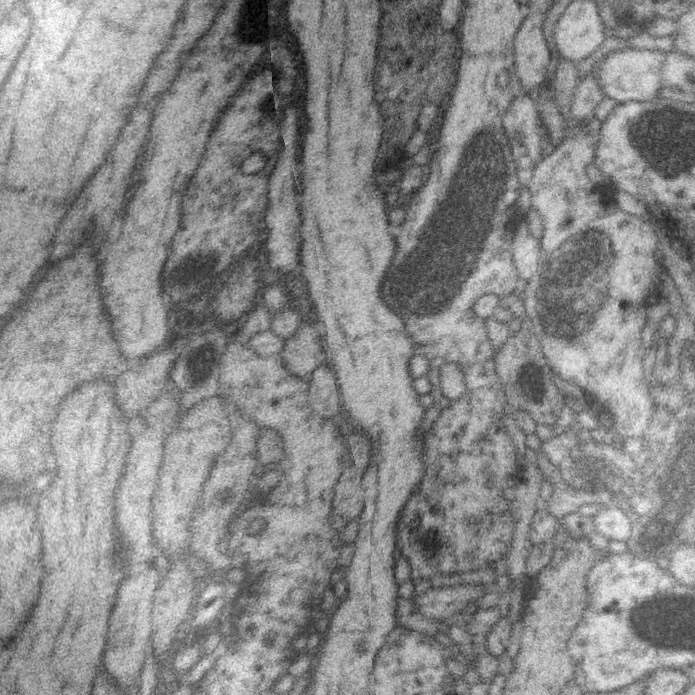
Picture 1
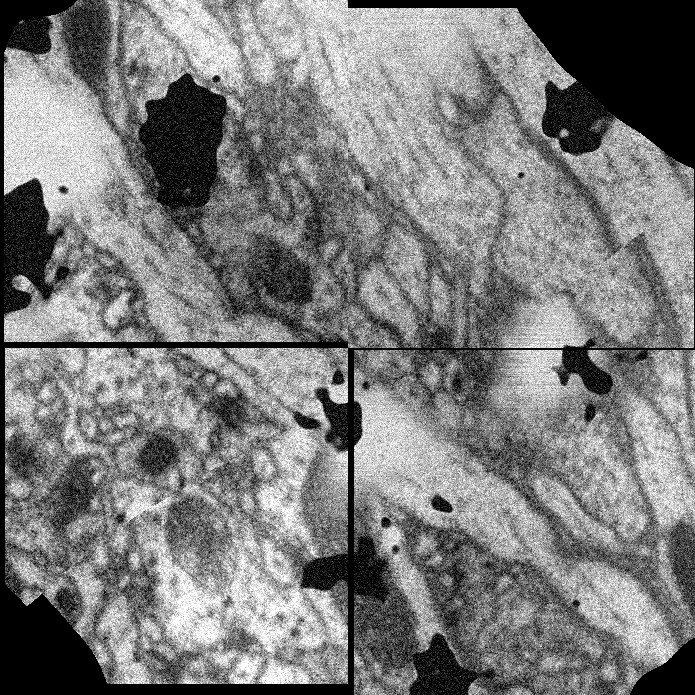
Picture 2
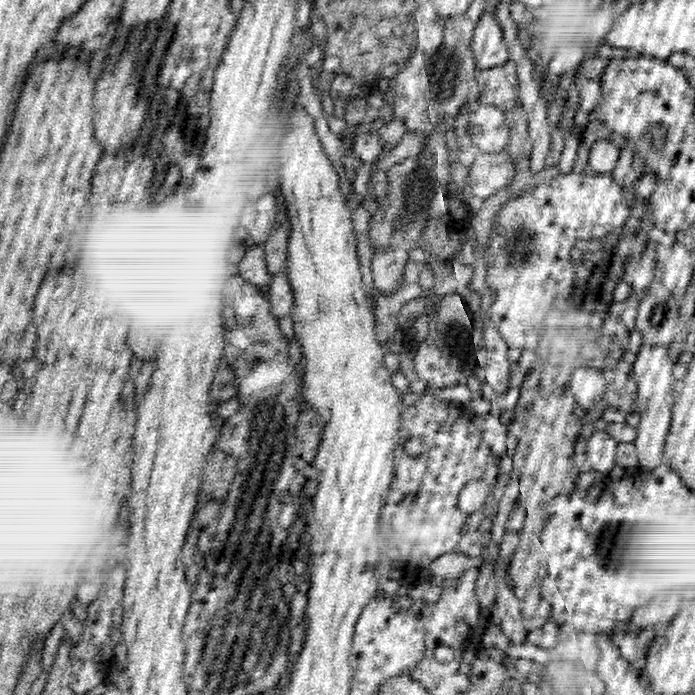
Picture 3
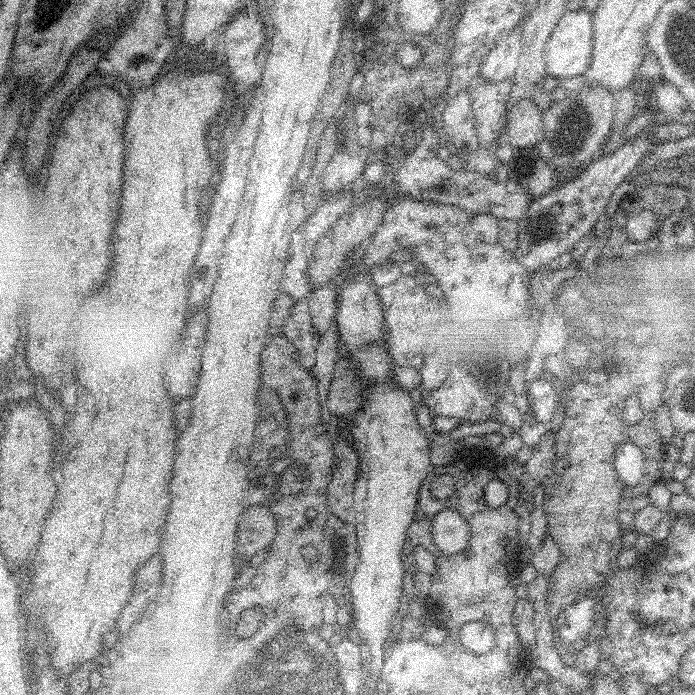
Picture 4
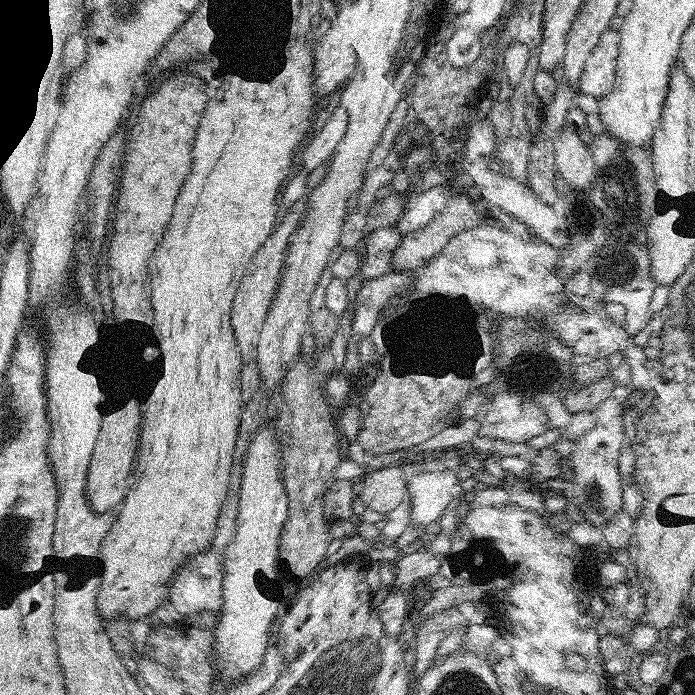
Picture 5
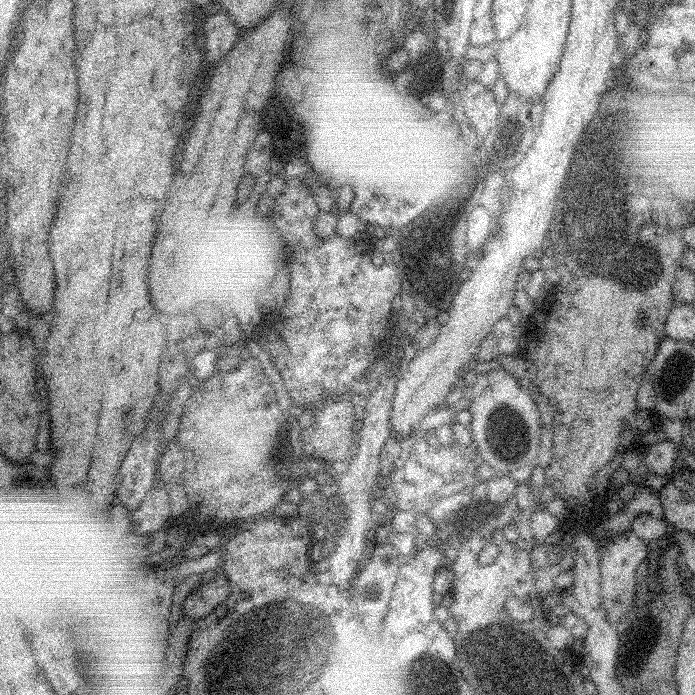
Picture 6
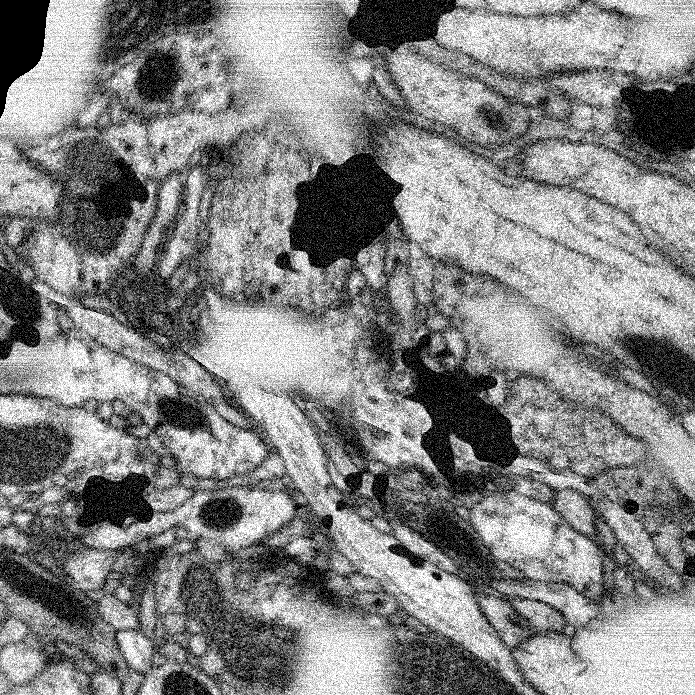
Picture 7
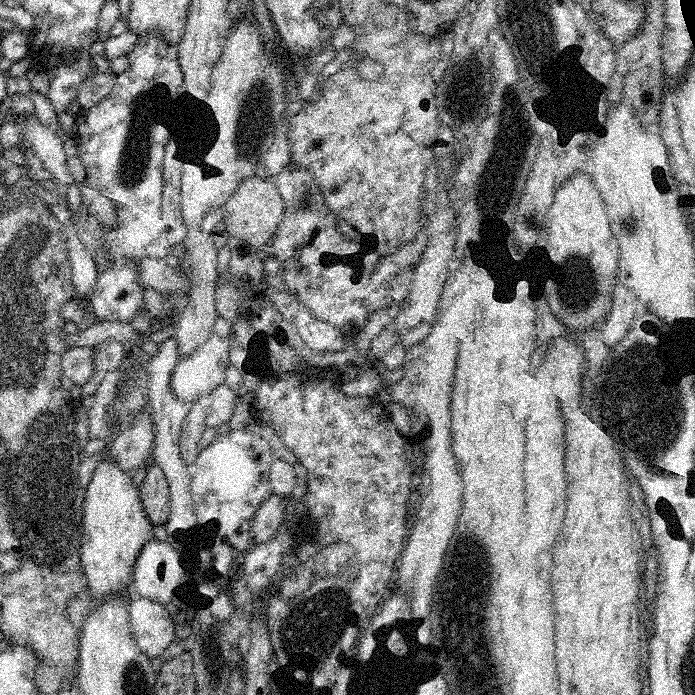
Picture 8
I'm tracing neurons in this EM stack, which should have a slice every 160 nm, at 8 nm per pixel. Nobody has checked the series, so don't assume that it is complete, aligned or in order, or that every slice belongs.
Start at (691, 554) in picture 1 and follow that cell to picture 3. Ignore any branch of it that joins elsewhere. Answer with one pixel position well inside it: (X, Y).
(653, 368)

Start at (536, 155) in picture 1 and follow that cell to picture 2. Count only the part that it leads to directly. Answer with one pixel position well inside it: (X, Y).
(339, 634)

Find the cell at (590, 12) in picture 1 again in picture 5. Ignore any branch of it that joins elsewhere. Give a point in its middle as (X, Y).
(599, 75)

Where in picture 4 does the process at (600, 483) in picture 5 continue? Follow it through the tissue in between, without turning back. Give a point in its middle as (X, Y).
(544, 400)

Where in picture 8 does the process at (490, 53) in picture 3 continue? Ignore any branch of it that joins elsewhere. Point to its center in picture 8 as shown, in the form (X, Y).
(154, 500)

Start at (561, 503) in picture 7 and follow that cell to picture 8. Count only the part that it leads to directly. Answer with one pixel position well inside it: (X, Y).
(267, 518)

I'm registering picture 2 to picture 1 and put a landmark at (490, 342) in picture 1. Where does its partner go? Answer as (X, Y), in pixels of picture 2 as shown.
(199, 454)

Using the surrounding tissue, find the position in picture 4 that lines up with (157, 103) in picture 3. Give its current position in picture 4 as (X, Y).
(193, 162)

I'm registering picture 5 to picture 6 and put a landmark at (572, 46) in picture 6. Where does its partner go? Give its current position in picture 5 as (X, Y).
(663, 127)

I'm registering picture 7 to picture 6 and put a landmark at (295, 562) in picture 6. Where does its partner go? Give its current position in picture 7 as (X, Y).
(158, 263)

